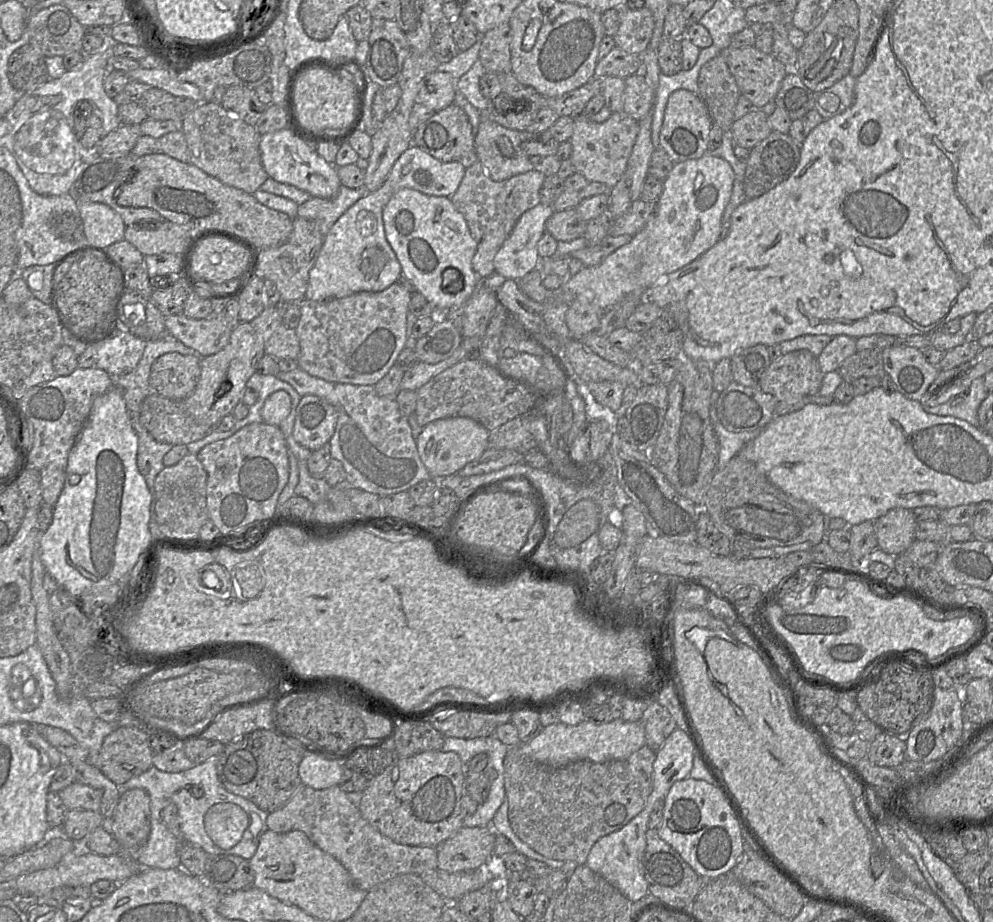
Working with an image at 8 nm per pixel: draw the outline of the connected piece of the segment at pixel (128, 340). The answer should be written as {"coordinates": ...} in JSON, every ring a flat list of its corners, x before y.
{"coordinates":[[122,329,113,338,96,345,96,368,110,376,131,372,138,364,146,346,146,340]]}

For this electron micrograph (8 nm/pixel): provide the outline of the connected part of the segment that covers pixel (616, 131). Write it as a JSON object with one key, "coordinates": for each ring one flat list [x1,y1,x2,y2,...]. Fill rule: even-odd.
{"coordinates":[[624,111,612,113,601,123,591,121,585,114,574,117,569,159,575,167,575,173,583,175,589,182,601,182,613,188,625,172,638,131,638,121]]}

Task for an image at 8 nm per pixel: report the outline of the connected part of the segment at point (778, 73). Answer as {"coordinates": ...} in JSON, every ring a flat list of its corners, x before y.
{"coordinates":[[754,46,722,51,726,52,727,65,742,96,756,108,774,101,791,68]]}

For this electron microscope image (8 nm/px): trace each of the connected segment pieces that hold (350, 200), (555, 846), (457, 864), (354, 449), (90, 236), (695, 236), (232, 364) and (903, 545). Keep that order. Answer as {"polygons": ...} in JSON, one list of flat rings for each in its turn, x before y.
{"polygons":[[[341,185,338,193,329,199,312,197,300,204,297,216,313,220,320,227,321,232,326,235,332,225,368,191,364,187,349,188]],[[521,743,518,746,508,746,508,750,504,758,504,788,506,793,506,799,508,800,508,819,513,832,517,837,531,847,537,853,559,861,573,861,577,865,585,864,587,856,594,845,594,843,601,837,608,835,612,832,618,831,625,826,632,818,638,815,644,808,650,792,652,791,652,768,655,760,655,752,653,752,648,746,644,745,637,751,633,752,629,757,625,759,612,760,603,763,596,763,589,760,578,760,573,763,569,763,562,767,550,767,543,765,530,756,525,755,521,751]],[[461,827,437,848,437,869,448,873,473,871,495,863,496,833,491,827]],[[297,368,292,371,278,371,276,377,289,383,299,395,315,395,330,403,337,411,335,432,329,441,331,457,339,460,346,471,346,481,355,488,378,496,407,491,420,481,431,479,431,475,420,459,417,443,413,437,409,420,399,409,393,397,379,396,374,386,333,383,310,375]],[[75,199,86,243,107,248,124,239,126,224,106,204]],[[708,153,698,159,675,163,663,181,656,212,646,226,599,265,583,267,575,275,568,276,559,289,550,291,553,294,549,302,572,303,575,297,585,296,592,304,608,309,636,288,649,289,689,264,720,239,721,220,734,179,731,165]],[[286,304,266,306,262,313,249,322,240,322,232,329,229,343,219,352,200,358,200,377,194,391,183,401,197,423,215,427,242,401,247,380,257,371,258,362,265,355,265,344,273,332,283,324]],[[894,508,876,520,867,520,875,522,879,549,891,555,900,555,912,544,918,524,913,510]]]}

